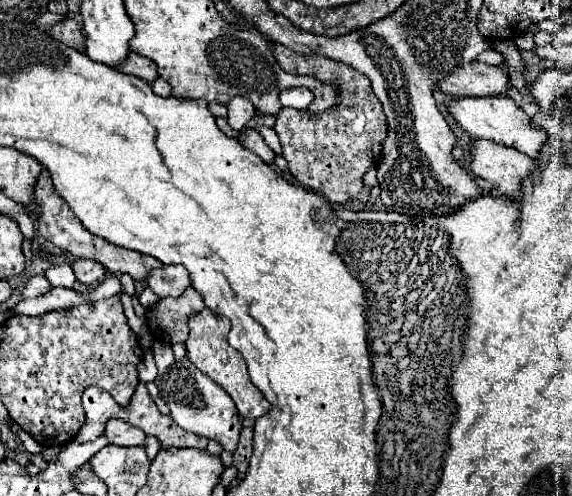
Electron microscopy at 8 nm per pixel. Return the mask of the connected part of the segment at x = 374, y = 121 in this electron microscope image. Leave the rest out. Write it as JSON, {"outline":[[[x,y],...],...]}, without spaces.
{"outline":[[[273,44],[273,54],[277,56],[277,62],[283,66],[283,70],[293,72],[293,74],[317,76],[323,82],[331,82],[331,84],[337,84],[341,88],[341,102],[339,102],[337,108],[333,108],[329,112],[309,114],[309,112],[301,112],[301,110],[293,110],[293,108],[283,108],[277,114],[275,132],[281,140],[283,158],[289,162],[291,176],[295,180],[299,180],[303,188],[319,192],[325,200],[329,200],[333,204],[345,204],[347,200],[351,200],[363,188],[363,174],[371,166],[375,166],[379,156],[381,156],[383,140],[387,138],[387,120],[385,120],[381,102],[373,94],[369,78],[359,74],[355,68],[351,68],[343,62],[331,60],[327,56],[321,56],[321,54],[299,54],[299,52],[293,52],[293,50],[289,50],[281,44]]]}

